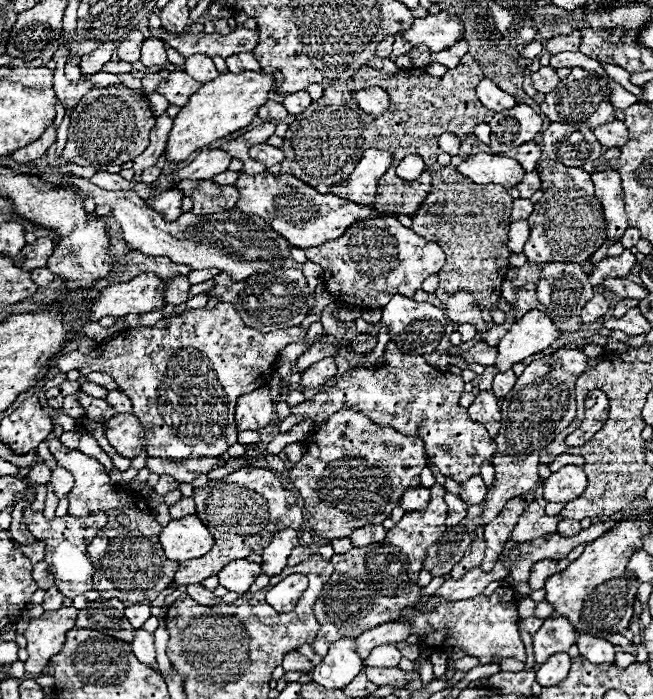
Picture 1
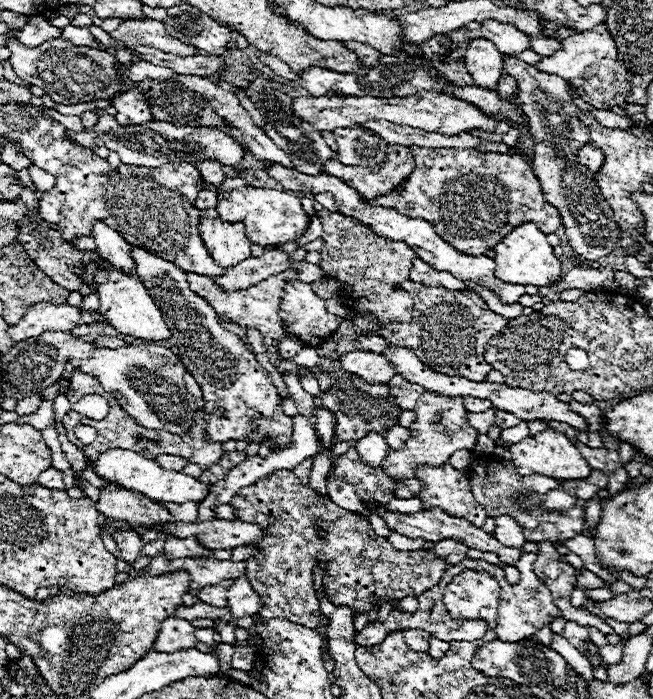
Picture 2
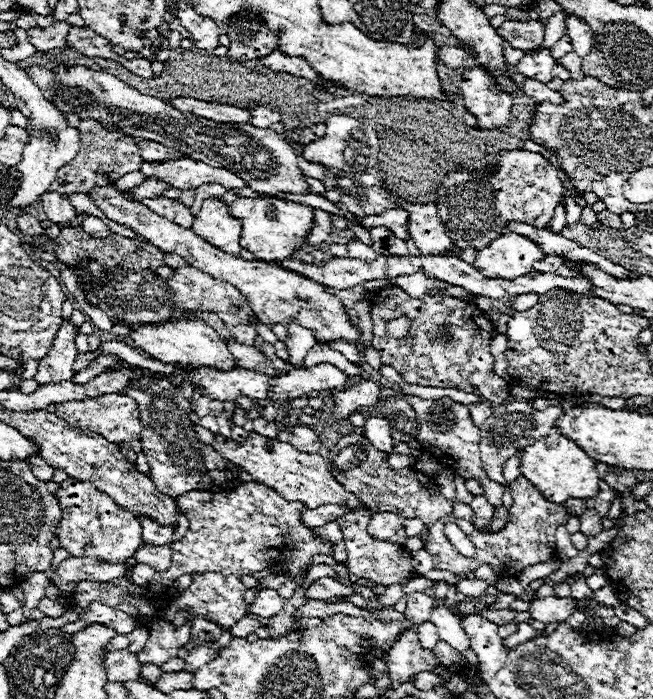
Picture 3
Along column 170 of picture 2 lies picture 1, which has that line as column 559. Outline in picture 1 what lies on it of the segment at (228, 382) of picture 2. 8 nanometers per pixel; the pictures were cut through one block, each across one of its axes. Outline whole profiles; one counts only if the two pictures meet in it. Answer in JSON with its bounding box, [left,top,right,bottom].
[536,262,594,332]

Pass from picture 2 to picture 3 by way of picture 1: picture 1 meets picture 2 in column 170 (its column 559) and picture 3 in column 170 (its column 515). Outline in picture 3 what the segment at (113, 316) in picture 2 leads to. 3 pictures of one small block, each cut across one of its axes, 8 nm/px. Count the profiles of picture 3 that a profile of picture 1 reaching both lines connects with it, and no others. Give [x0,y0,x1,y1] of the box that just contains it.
[130,320,238,372]

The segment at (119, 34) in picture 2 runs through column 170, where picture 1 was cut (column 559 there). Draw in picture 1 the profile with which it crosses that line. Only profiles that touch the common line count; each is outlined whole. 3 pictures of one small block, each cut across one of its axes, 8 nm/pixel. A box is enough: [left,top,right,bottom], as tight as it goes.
[546,30,580,54]

